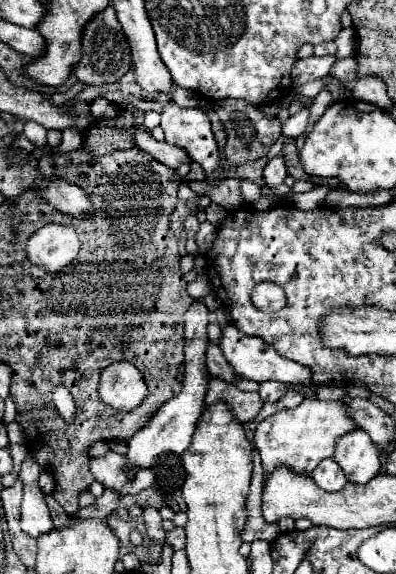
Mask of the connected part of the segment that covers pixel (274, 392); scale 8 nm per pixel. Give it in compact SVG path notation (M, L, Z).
M266 381L260 385L260 397L262 401L278 401L288 391L288 385L282 385L278 381Z

